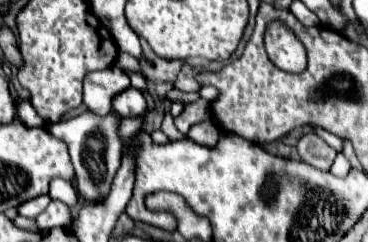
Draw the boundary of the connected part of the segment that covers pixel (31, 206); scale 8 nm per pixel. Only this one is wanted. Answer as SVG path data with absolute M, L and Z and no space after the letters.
M49 195L29 199L29 201L25 201L23 205L19 205L19 207L17 207L17 213L19 213L21 217L37 217L37 215L39 215L39 211L41 211L41 209L45 209L45 207L49 205L49 201L51 201L51 197L49 197Z

